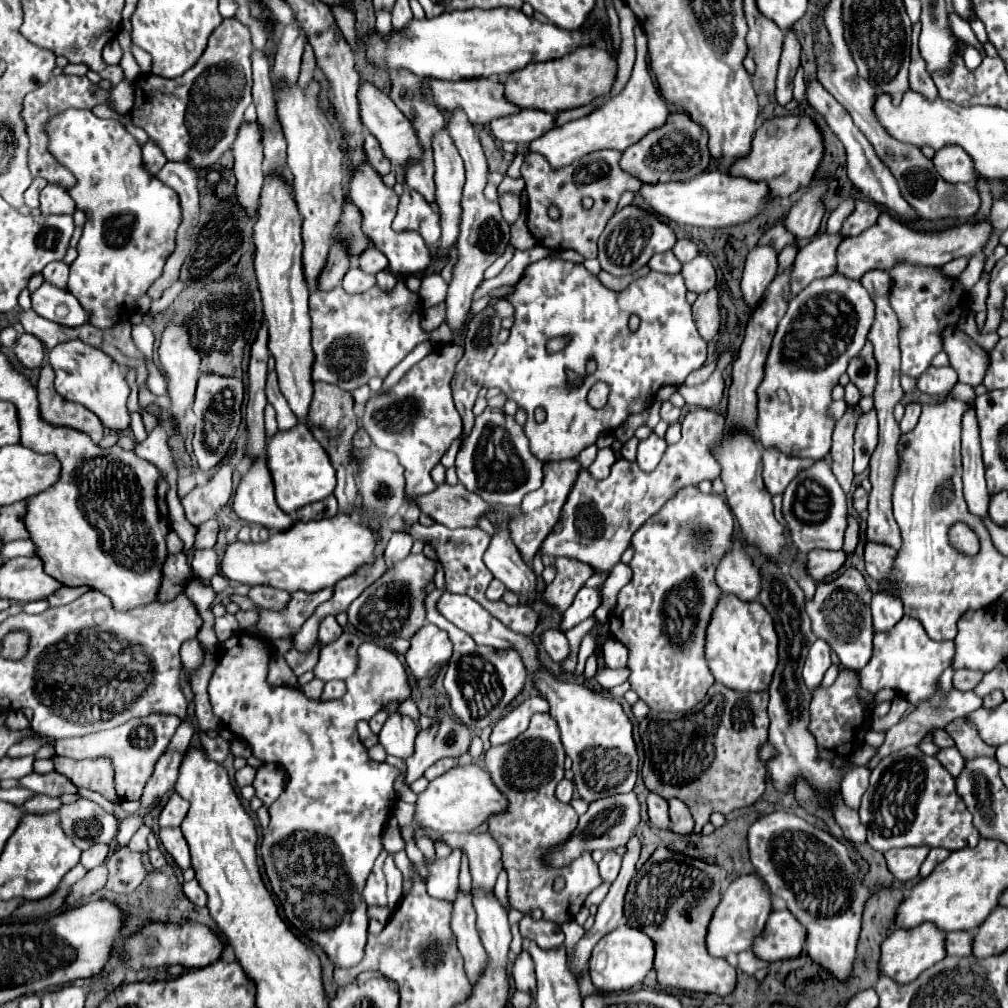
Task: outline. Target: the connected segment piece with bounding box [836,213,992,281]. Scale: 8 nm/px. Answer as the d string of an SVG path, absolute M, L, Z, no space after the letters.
M880 213L878 221L870 229L866 229L858 237L842 239L842 243L838 245L838 251L836 251L836 255L838 255L836 271L848 279L858 281L866 271L872 271L872 269L890 271L898 263L940 267L952 259L972 257L974 253L982 251L982 247L986 245L988 237L990 237L990 231L992 231L990 221L982 221L982 223L974 223L974 225L946 229L940 233L922 233L922 231L914 231L906 223L900 223L898 219L890 217L888 213Z

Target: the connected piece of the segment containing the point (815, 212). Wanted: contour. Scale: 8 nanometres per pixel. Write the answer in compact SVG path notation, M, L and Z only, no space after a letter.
M826 183L818 187L810 187L800 201L790 209L784 225L796 239L810 239L818 233L822 217L824 217L824 205L822 205L822 193L826 189Z

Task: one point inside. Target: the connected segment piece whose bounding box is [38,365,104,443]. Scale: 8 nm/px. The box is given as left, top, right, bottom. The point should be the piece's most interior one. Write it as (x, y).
(54, 409)

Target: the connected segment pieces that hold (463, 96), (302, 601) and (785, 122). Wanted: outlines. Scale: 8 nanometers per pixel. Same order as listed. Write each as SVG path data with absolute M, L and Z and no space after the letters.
M432 79L430 83L432 89L432 103L442 107L444 111L454 111L456 107L462 107L464 113L468 115L472 125L486 125L494 117L502 117L514 111L522 111L516 103L510 103L504 95L504 83L498 79L462 79L462 81L438 81Z
M330 587L316 591L316 593L306 593L306 591L294 591L290 595L290 601L286 605L286 611L272 611L272 609L260 609L260 619L258 619L258 629L266 633L272 641L282 639L288 635L296 635L304 621L316 611L320 603L330 599L334 591Z
M784 115L766 119L754 135L752 151L746 159L738 159L730 167L730 175L748 177L754 181L768 181L770 197L792 195L800 187L808 187L814 181L814 175L824 159L824 139L808 115Z

